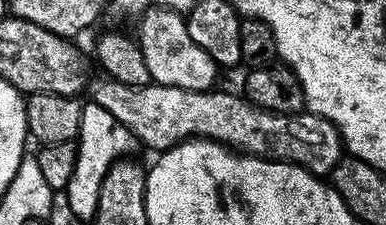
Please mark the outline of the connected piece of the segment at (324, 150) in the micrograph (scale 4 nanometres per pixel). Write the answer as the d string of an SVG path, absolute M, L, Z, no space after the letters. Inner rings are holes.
M99 79L91 81L91 103L102 106L102 110L110 110L110 114L114 114L114 118L118 118L118 122L122 122L122 126L129 128L137 141L141 145L145 144L148 148L163 150L193 138L213 140L216 144L225 144L227 148L246 156L257 156L263 160L278 160L286 161L288 164L296 164L321 178L331 173L333 166L342 159L344 154L340 132L328 119L316 113L267 112L264 108L254 106L243 95L237 94L235 96L232 92L220 92L221 90L195 92L194 90L182 90L178 86L162 86L155 82L146 86L126 86L117 80Z

